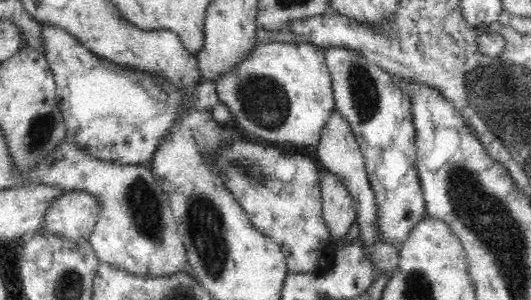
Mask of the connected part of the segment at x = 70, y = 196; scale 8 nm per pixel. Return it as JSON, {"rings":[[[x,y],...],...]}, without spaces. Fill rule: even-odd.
{"rings":[[[83,190],[64,192],[50,203],[40,231],[46,234],[57,234],[60,238],[67,238],[72,242],[89,242],[99,212],[99,202],[91,194]]]}

